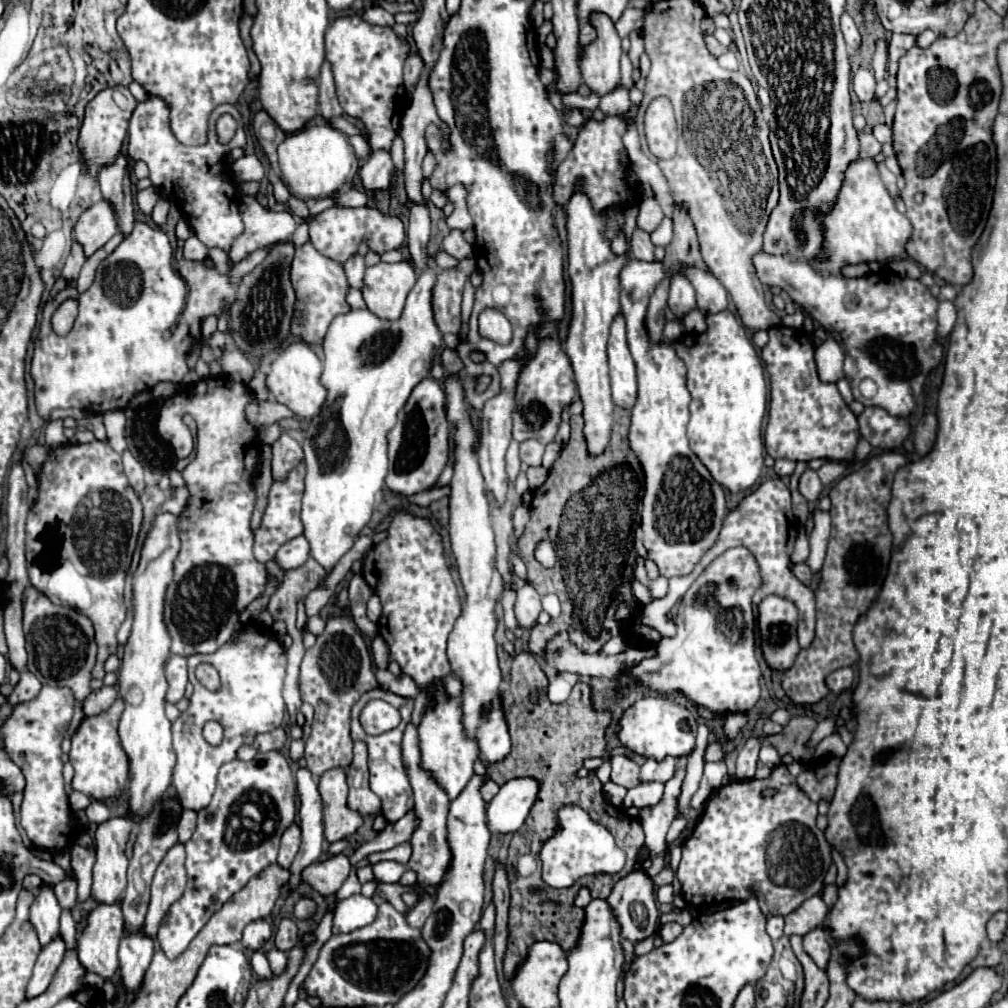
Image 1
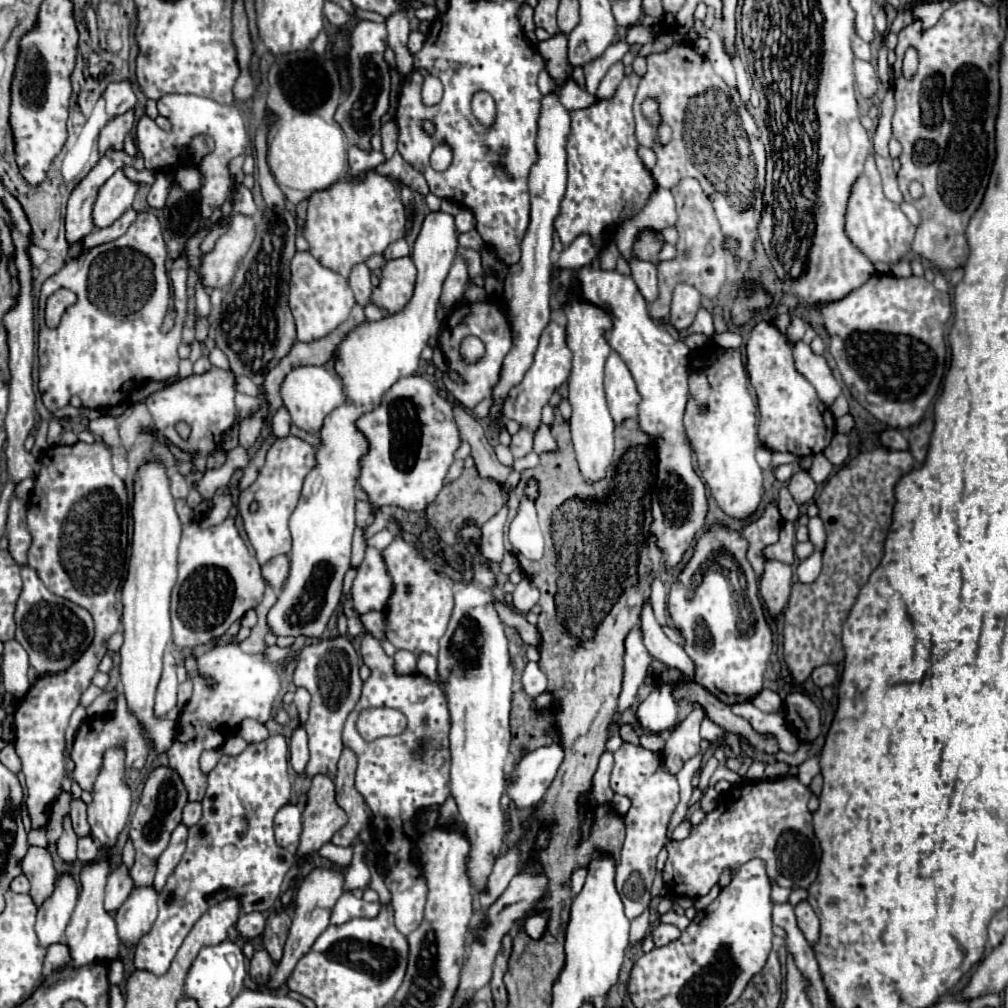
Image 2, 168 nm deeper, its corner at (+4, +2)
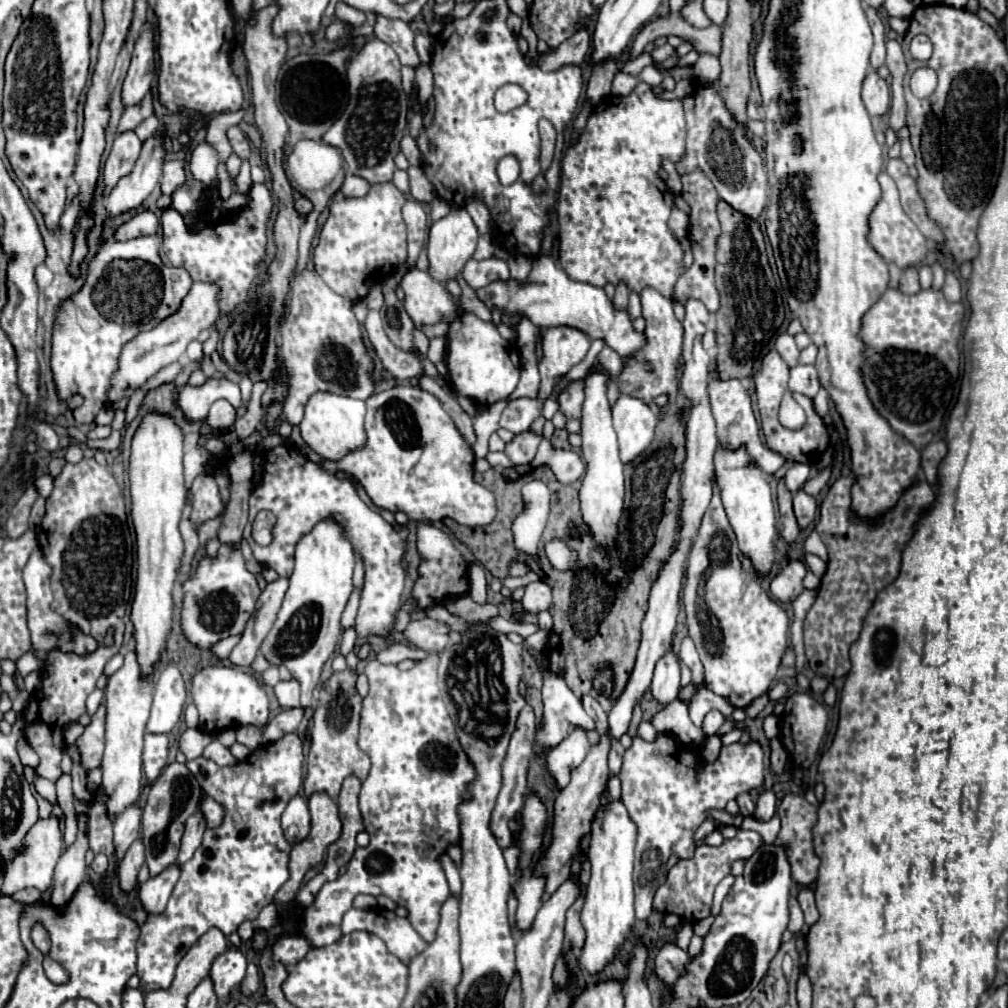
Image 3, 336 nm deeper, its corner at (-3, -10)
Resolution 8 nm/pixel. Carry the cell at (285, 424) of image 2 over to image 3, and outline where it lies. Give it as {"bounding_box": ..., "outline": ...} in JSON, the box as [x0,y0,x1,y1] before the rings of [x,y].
{"bounding_box":[281,269,373,425],"outline":[[[305,269],[291,281],[291,301],[287,309],[285,323],[281,325],[281,357],[291,375],[289,395],[283,407],[285,421],[299,425],[305,401],[319,389],[355,399],[371,397],[373,361],[367,355],[363,329],[353,315],[353,303],[337,295],[315,271]]]}

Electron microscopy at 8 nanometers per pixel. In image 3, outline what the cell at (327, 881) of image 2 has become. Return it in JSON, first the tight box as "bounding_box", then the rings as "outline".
{"bounding_box":[301,655,473,949],"outline":[[[429,655],[425,661],[415,663],[407,671],[401,671],[397,665],[383,665],[377,659],[367,661],[365,675],[369,679],[369,693],[363,699],[359,747],[371,757],[371,771],[361,785],[359,807],[371,843],[365,849],[357,849],[347,865],[347,871],[335,881],[325,883],[315,901],[305,909],[301,935],[309,941],[311,949],[331,945],[341,937],[341,919],[351,909],[353,899],[359,893],[387,895],[397,905],[407,909],[407,921],[427,943],[435,937],[441,901],[449,897],[449,885],[439,865],[439,855],[445,853],[449,843],[459,843],[457,803],[461,801],[467,783],[473,781],[473,767],[457,741],[455,725],[439,695],[437,665],[437,655]]]}

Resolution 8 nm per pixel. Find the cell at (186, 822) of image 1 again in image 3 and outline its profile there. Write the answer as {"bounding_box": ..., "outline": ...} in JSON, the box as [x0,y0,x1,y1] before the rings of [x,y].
{"bounding_box":[201,793,223,829],"outline":[[[203,793],[203,799],[201,799],[201,813],[203,813],[205,823],[207,823],[209,829],[221,825],[223,809],[221,809],[221,805],[217,805],[217,801],[211,799],[207,793]]]}

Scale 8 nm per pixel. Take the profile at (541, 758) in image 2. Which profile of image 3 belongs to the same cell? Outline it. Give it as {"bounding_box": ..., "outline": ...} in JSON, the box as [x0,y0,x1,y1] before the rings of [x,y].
{"bounding_box":[545,729,589,791],"outline":[[[575,729],[561,745],[551,749],[545,757],[547,761],[547,775],[555,781],[555,787],[561,791],[567,787],[571,771],[579,767],[589,753],[589,741],[583,729]]]}

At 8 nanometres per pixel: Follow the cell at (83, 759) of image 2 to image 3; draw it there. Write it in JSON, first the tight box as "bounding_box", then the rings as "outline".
{"bounding_box":[143,733,169,783],"outline":[[[145,733],[145,747],[143,747],[143,771],[147,779],[153,783],[161,769],[167,765],[167,753],[169,753],[169,739],[167,735],[155,735]]]}

